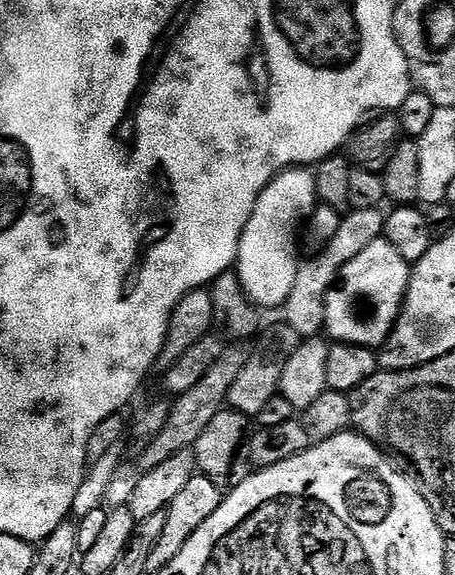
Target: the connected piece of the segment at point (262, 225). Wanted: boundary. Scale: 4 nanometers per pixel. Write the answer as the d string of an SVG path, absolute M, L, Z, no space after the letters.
M307 167L283 170L261 191L257 207L253 207L249 223L245 223L237 258L243 289L260 310L286 306L301 264L301 230L316 207L315 175Z

